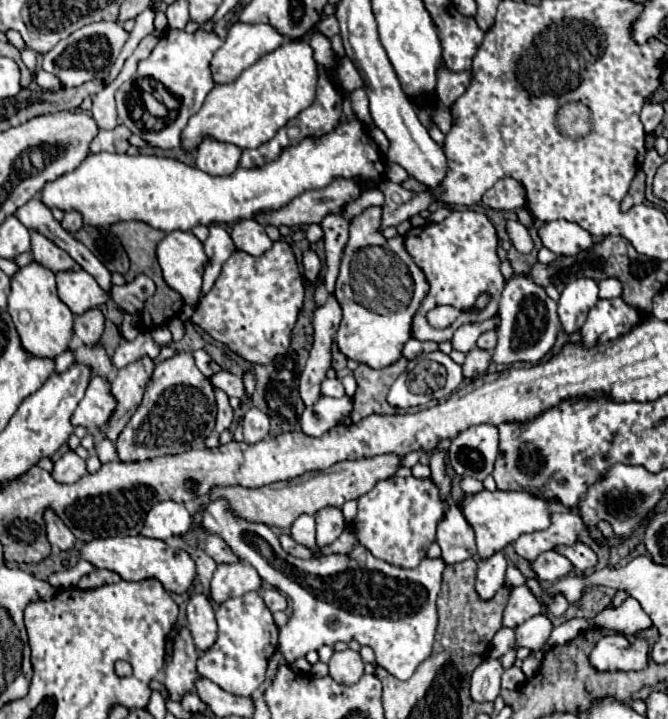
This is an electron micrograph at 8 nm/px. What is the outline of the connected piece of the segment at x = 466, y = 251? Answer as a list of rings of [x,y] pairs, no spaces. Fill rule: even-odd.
[[[452,211],[442,223],[412,227],[408,231],[406,251],[414,257],[416,265],[424,271],[430,283],[430,291],[412,321],[414,339],[436,341],[436,343],[450,341],[454,331],[460,325],[484,321],[498,313],[498,301],[504,287],[504,277],[500,273],[500,259],[498,259],[496,247],[498,247],[498,237],[496,237],[494,225],[488,221],[486,215],[476,213],[476,211]],[[480,293],[490,295],[490,303],[482,311],[476,311],[474,305]],[[436,305],[452,305],[460,311],[458,319],[442,331],[434,329],[426,319],[426,313]]]

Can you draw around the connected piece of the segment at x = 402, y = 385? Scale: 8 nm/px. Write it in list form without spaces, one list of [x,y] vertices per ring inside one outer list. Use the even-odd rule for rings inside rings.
[[[402,373],[394,385],[390,387],[390,393],[388,393],[388,403],[392,407],[398,407],[398,409],[408,409],[408,407],[416,407],[416,405],[424,405],[432,399],[432,395],[414,395],[410,393],[410,389],[406,387],[406,373]]]

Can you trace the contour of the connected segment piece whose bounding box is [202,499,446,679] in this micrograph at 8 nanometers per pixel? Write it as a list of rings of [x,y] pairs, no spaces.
[[[224,499],[208,505],[202,525],[208,533],[222,537],[266,583],[292,599],[296,609],[280,629],[278,643],[288,665],[312,649],[318,651],[322,645],[334,645],[336,641],[348,643],[354,639],[374,649],[376,665],[384,667],[396,679],[408,679],[432,653],[438,625],[436,597],[446,567],[442,559],[426,557],[416,569],[402,569],[376,559],[368,549],[358,545],[350,555],[326,555],[302,561],[282,549],[278,535],[270,527],[234,517]]]

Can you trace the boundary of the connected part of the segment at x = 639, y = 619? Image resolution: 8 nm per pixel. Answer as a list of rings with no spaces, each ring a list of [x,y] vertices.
[[[632,597],[626,599],[620,607],[606,607],[594,619],[590,619],[590,627],[606,627],[612,631],[620,631],[626,635],[636,635],[648,627],[652,627],[650,617],[644,613],[640,603]]]

